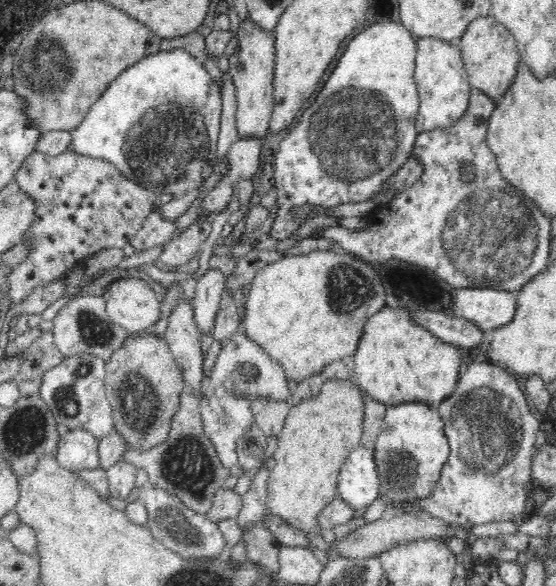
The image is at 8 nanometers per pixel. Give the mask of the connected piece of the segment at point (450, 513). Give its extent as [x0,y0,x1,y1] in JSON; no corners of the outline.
[395,359,540,529]

